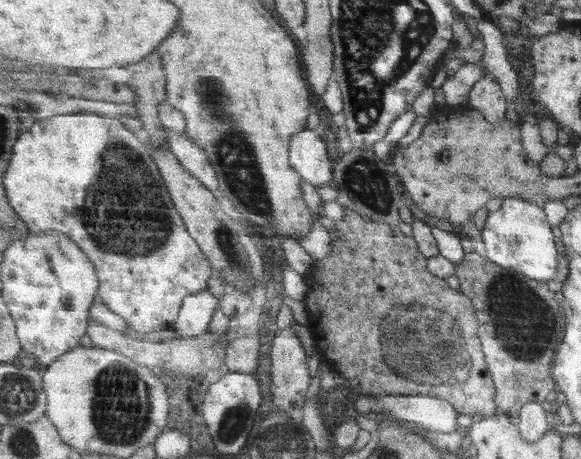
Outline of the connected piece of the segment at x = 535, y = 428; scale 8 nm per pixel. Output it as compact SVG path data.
M527 403L519 411L520 422L517 424L519 436L527 442L537 442L551 427L551 419L541 404Z

